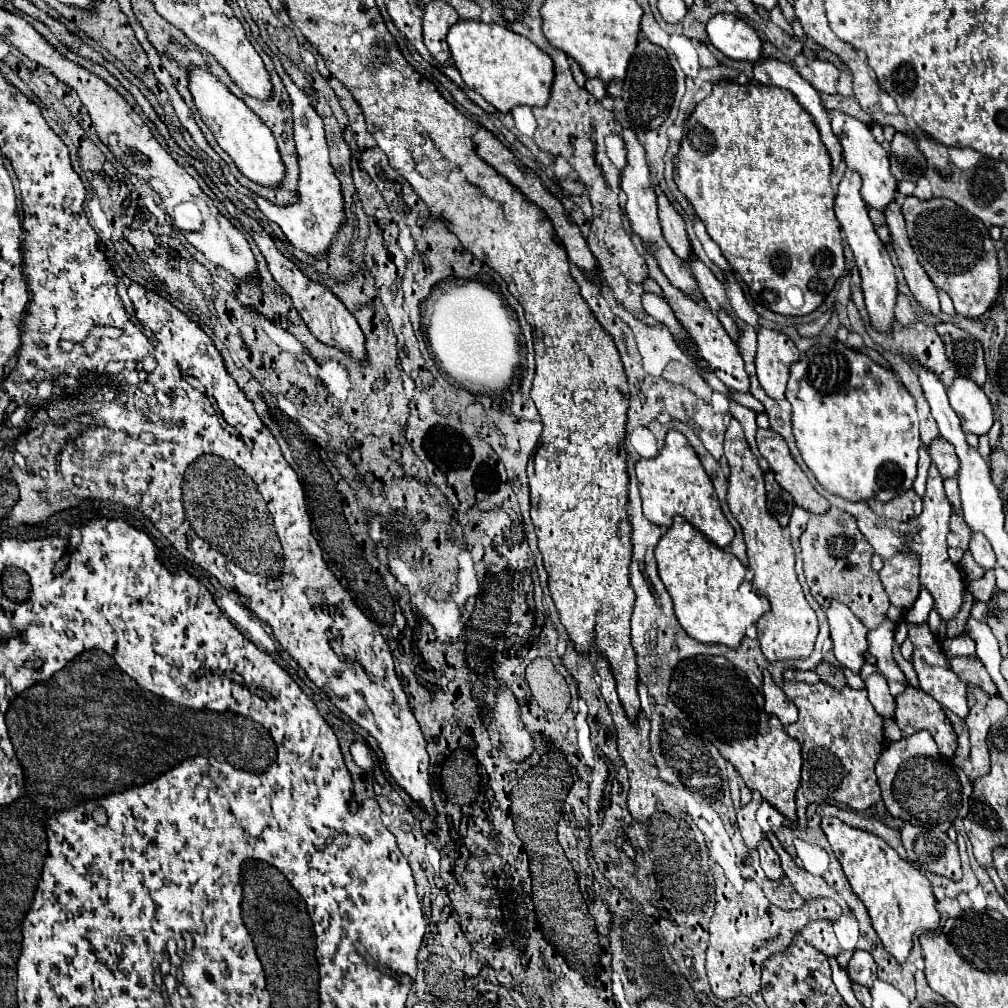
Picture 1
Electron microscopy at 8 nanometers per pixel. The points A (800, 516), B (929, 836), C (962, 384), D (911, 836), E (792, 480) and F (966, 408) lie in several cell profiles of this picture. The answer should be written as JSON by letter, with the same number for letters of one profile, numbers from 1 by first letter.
{"A":1,"B":2,"C":3,"D":2,"E":4,"F":3}

